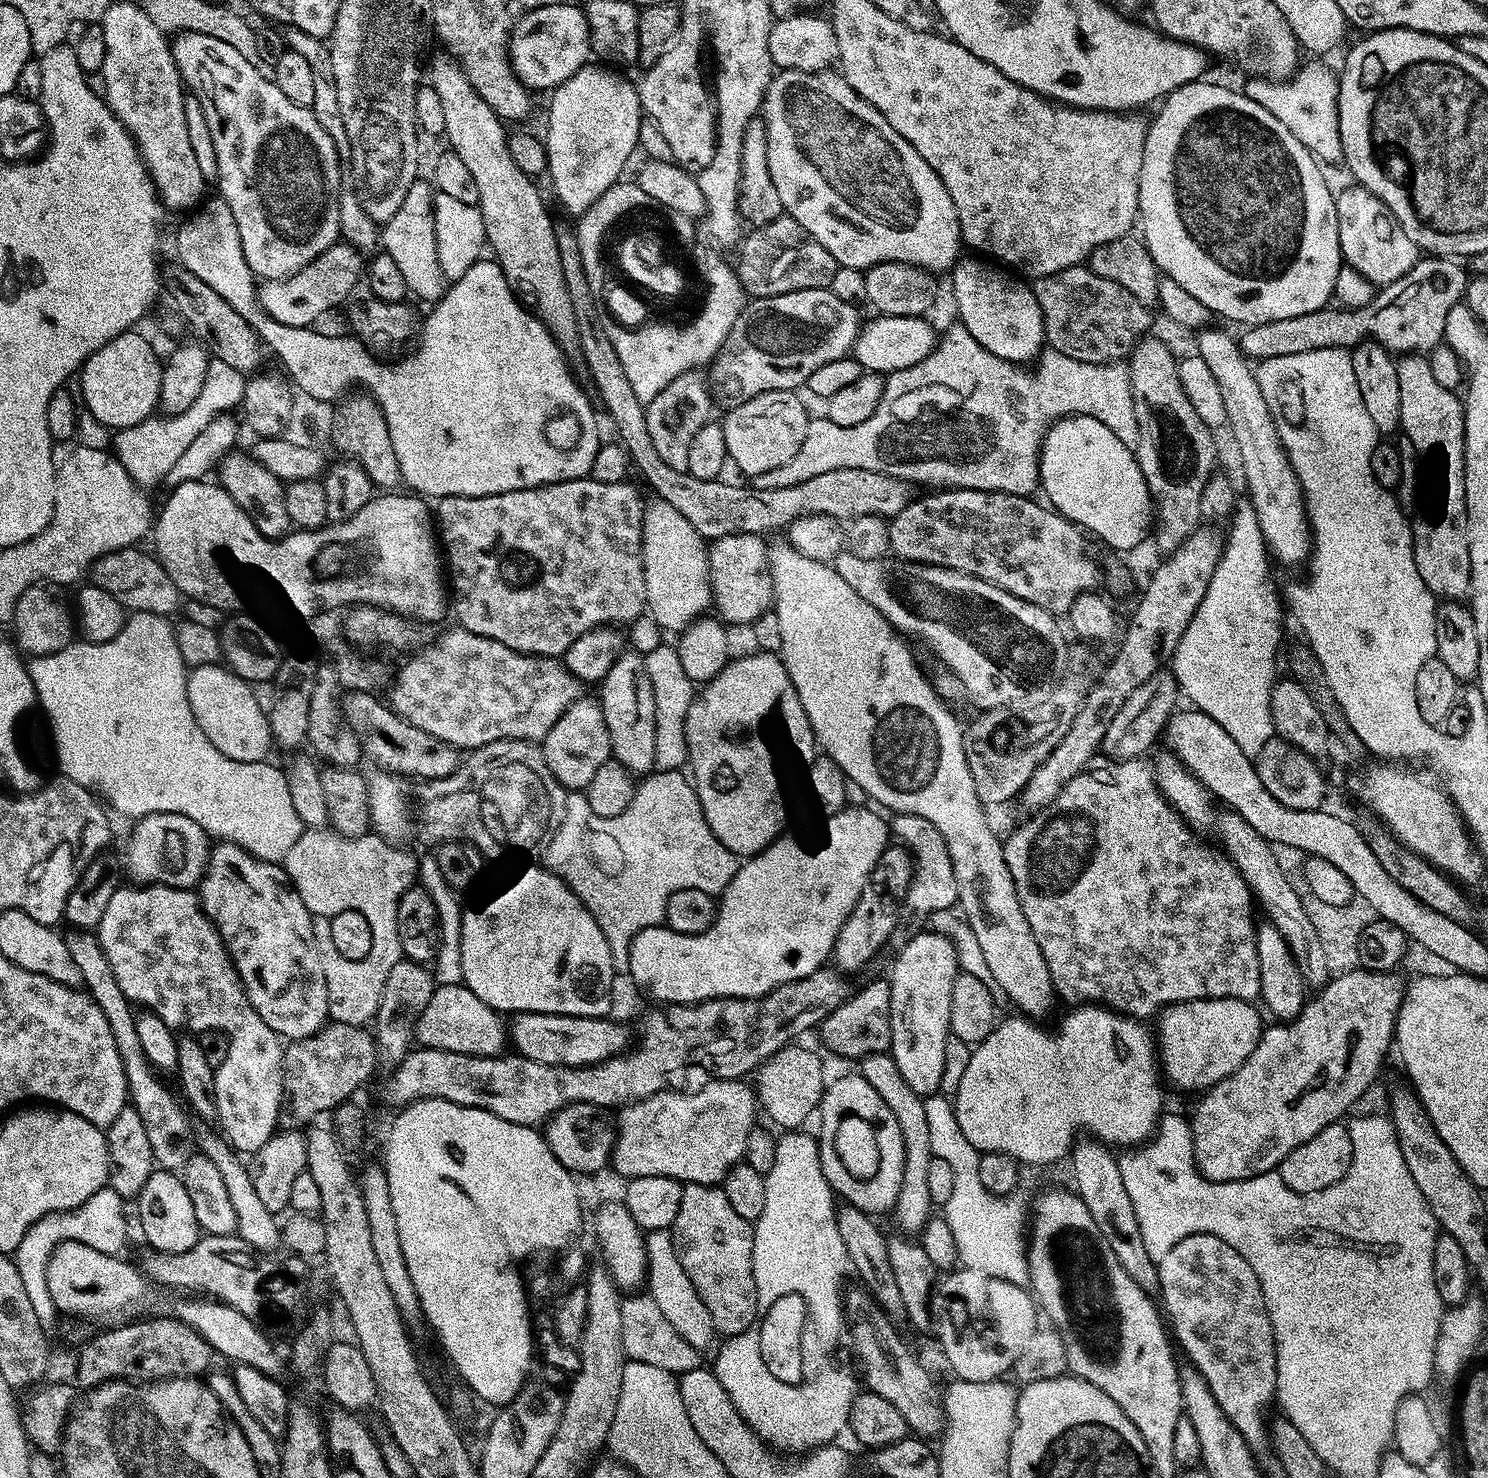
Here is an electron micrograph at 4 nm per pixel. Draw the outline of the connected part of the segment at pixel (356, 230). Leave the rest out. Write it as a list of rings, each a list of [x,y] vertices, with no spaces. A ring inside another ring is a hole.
[[[287,27],[284,32],[285,45],[309,63],[314,85],[314,100],[311,105],[312,113],[318,119],[318,124],[330,135],[334,142],[335,152],[340,160],[340,193],[338,194],[338,222],[343,243],[352,245],[361,254],[372,254],[378,248],[378,226],[373,223],[370,214],[360,201],[360,195],[356,192],[356,183],[352,177],[352,165],[350,154],[349,136],[346,134],[345,122],[338,105],[338,90],[334,81],[334,66],[330,60],[329,47],[325,41],[317,36],[306,34],[305,31],[294,27]]]

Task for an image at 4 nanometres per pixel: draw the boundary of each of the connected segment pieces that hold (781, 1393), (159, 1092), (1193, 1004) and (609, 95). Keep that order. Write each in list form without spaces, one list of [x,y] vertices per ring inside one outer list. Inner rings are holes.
[[[743,1332],[737,1336],[729,1336],[723,1343],[714,1365],[718,1382],[722,1382],[722,1386],[728,1392],[728,1397],[732,1399],[732,1405],[740,1411],[740,1417],[755,1430],[757,1436],[765,1444],[781,1453],[807,1454],[813,1448],[831,1445],[835,1441],[832,1439],[840,1431],[848,1428],[848,1418],[852,1409],[852,1400],[848,1397],[848,1390],[846,1392],[842,1390],[842,1398],[838,1394],[836,1402],[816,1404],[816,1406],[806,1404],[802,1394],[778,1384],[770,1374],[766,1374],[756,1354],[754,1334]]]
[[[95,934],[72,935],[76,936],[69,935],[67,937],[70,958],[74,962],[74,966],[78,966],[78,974],[82,974],[82,985],[88,995],[102,1010],[102,1014],[106,1014],[106,1022],[110,1022],[110,1030],[114,1034],[116,1049],[122,1058],[122,1066],[126,1074],[128,1099],[131,1107],[136,1108],[139,1117],[145,1123],[155,1163],[161,1169],[179,1173],[194,1151],[194,1128],[192,1132],[192,1124],[188,1121],[189,1113],[177,1095],[174,1092],[172,1094],[160,1082],[159,1078],[161,1079],[161,1077],[158,1075],[157,1069],[153,1068],[146,1058],[146,1054],[142,1050],[142,1042],[138,1039],[137,1015],[134,1013],[133,1005],[129,1004],[126,994],[122,994],[117,980],[114,979],[114,970],[110,970],[110,961],[106,959],[100,940]]]
[[[1234,998],[1187,1000],[1167,1005],[1155,1021],[1160,1035],[1158,1064],[1163,1075],[1164,1072],[1168,1075],[1174,1087],[1199,1093],[1213,1088],[1219,1080],[1238,1070],[1260,1040],[1262,1023],[1256,1007],[1255,1003]]]
[[[588,62],[580,68],[570,78],[558,85],[551,93],[552,101],[548,104],[548,133],[543,133],[542,139],[545,146],[545,152],[548,155],[548,167],[546,171],[547,178],[552,179],[552,192],[556,195],[556,200],[572,215],[572,218],[579,218],[587,208],[594,205],[602,194],[606,193],[610,187],[614,186],[617,181],[625,174],[624,167],[628,164],[628,159],[632,156],[632,151],[636,152],[639,142],[639,126],[642,119],[642,109],[640,107],[640,94],[635,83],[632,84],[624,76],[619,76],[619,71],[613,70],[608,66],[601,66],[596,62]]]

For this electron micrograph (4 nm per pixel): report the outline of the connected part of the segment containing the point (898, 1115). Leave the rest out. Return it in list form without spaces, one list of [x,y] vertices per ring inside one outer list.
[[[878,1052],[863,1056],[858,1062],[858,1072],[878,1090],[882,1102],[890,1106],[890,1114],[898,1122],[898,1130],[902,1130],[902,1146],[904,1147],[904,1169],[902,1170],[902,1190],[898,1190],[898,1198],[894,1209],[894,1217],[900,1223],[899,1231],[904,1234],[923,1232],[926,1222],[933,1215],[934,1205],[930,1198],[930,1189],[926,1187],[932,1147],[930,1146],[930,1130],[926,1123],[925,1097],[915,1093],[902,1078],[895,1060],[888,1052]]]

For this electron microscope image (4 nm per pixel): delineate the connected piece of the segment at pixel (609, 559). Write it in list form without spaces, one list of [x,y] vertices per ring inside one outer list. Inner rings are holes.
[[[581,478],[578,480],[563,480],[557,484],[540,484],[537,488],[523,488],[513,492],[503,492],[493,496],[445,496],[439,501],[440,504],[434,508],[434,520],[438,525],[438,540],[442,545],[442,556],[446,561],[446,576],[450,581],[450,612],[456,615],[455,623],[459,627],[470,630],[476,636],[482,638],[494,638],[494,642],[502,642],[502,646],[510,646],[515,652],[525,652],[527,656],[550,656],[553,658],[563,657],[564,653],[570,650],[570,646],[595,628],[603,628],[608,625],[627,626],[632,623],[633,619],[645,615],[648,603],[646,602],[646,574],[642,568],[642,522],[644,521],[644,509],[646,500],[640,497],[640,492],[630,482],[598,482],[591,478]]]

